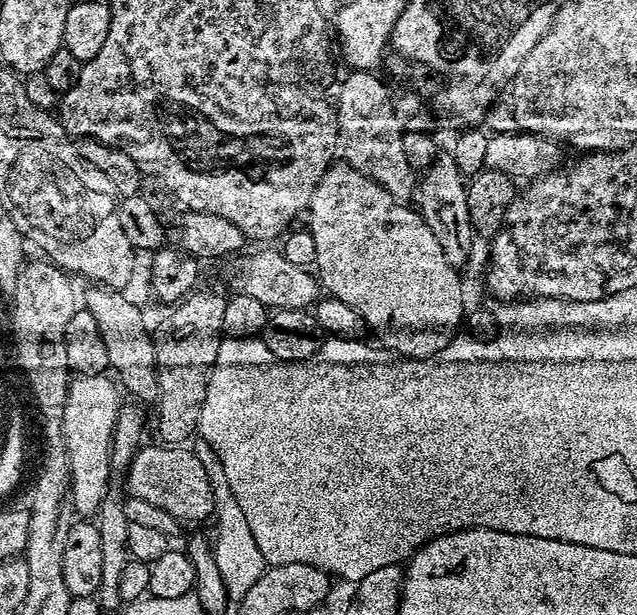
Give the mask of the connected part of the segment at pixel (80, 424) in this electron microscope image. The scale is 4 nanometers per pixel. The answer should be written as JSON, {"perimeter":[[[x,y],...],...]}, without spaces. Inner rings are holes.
{"perimeter":[[[75,376],[66,393],[66,406],[62,420],[62,434],[66,436],[68,467],[70,468],[69,504],[74,505],[77,516],[90,519],[102,508],[102,502],[108,496],[106,488],[110,485],[110,444],[116,427],[120,400],[120,389],[109,381],[109,376],[96,377]],[[94,513],[94,514],[93,514]]]}

